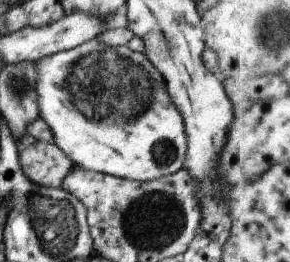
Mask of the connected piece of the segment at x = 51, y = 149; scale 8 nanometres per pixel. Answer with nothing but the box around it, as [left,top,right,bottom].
[19,140,74,188]

